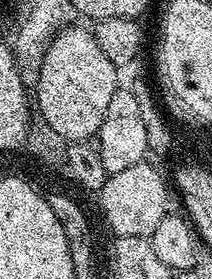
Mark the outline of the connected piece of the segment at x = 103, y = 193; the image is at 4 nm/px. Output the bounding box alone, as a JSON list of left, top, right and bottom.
[99,160,169,238]

